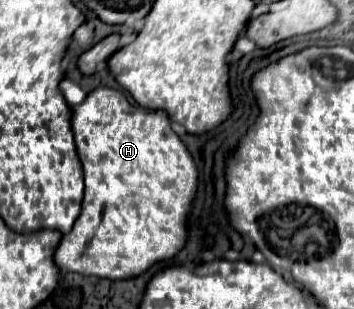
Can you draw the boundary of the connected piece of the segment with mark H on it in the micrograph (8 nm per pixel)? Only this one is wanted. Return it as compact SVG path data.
M99 87L93 93L87 95L87 99L73 107L73 135L75 135L75 145L77 145L77 153L79 159L83 163L83 171L85 171L85 199L83 199L83 211L79 215L79 219L75 221L71 233L63 235L57 253L55 253L55 263L61 267L61 271L75 271L81 275L95 275L95 277L105 277L105 279L131 279L131 277L139 277L143 275L149 267L153 267L159 261L165 259L173 259L187 243L189 231L187 231L187 221L193 209L193 201L197 195L197 165L191 157L191 153L187 151L185 143L177 137L177 133L171 129L171 123L167 119L167 115L163 115L161 111L151 111L151 109L143 109L133 105L125 93L117 91L117 89L109 89L109 87Z

